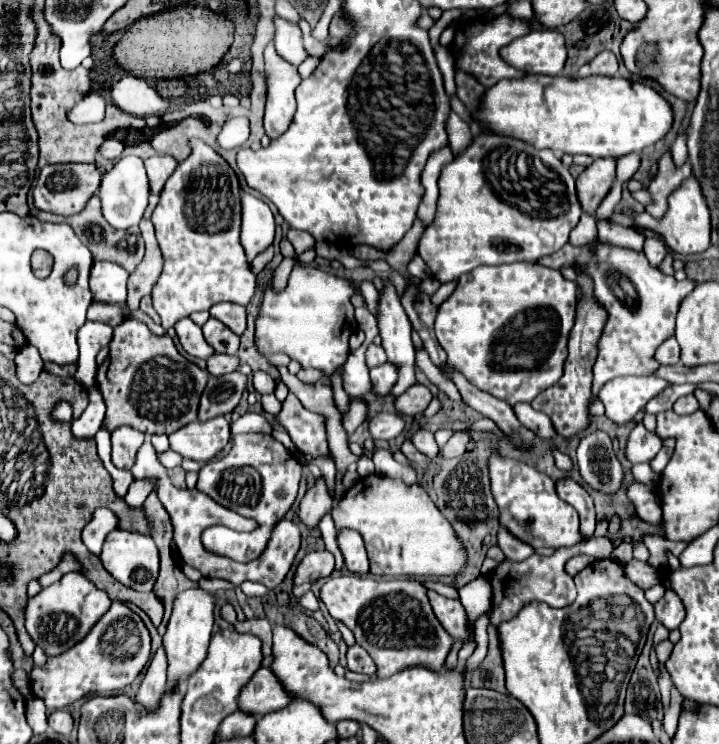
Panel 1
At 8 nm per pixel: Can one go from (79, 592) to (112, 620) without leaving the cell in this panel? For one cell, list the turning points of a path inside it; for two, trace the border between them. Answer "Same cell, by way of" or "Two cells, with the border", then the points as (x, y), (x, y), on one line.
Two cells, with the border (65, 652), (84, 640), (92, 631), (92, 628), (95, 627), (96, 622), (110, 609), (111, 601)

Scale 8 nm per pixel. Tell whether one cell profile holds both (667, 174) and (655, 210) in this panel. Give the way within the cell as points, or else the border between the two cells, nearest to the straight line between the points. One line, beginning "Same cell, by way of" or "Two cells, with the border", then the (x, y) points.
Same cell, by way of (662, 193)

